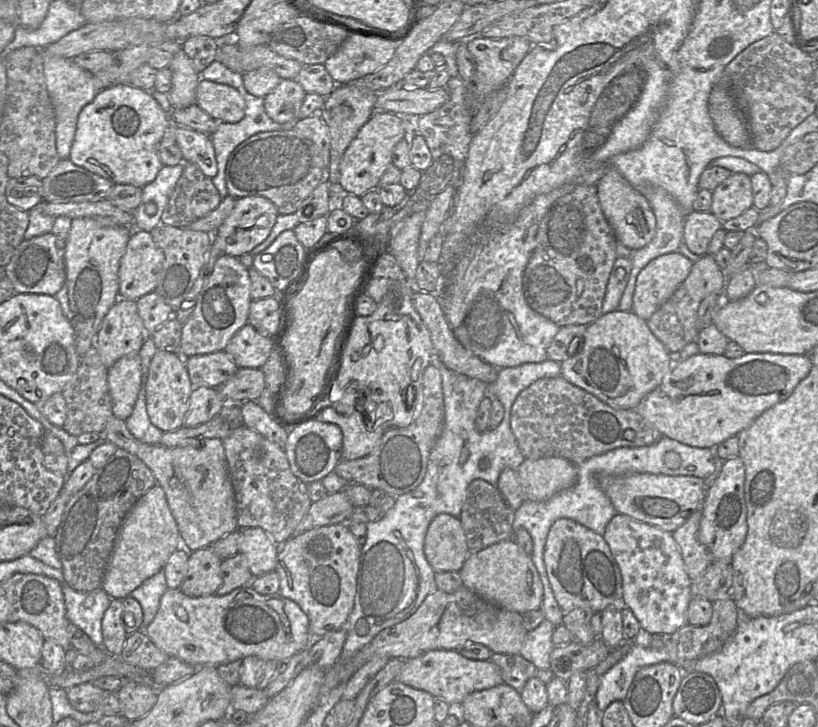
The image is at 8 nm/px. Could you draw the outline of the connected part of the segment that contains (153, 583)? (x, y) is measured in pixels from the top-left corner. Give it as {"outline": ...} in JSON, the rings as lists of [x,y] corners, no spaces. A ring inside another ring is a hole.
{"outline":[[[162,569],[130,593],[129,596],[136,599],[142,607],[143,623],[139,630],[143,634],[146,634],[148,625],[153,621],[159,609],[161,597],[167,589],[165,573]]]}

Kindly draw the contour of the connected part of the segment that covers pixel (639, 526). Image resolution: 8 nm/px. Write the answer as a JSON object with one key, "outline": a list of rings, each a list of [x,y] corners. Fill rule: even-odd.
{"outline":[[[617,513],[602,536],[621,572],[623,603],[631,609],[642,630],[649,634],[671,635],[687,625],[691,579],[672,533]]]}

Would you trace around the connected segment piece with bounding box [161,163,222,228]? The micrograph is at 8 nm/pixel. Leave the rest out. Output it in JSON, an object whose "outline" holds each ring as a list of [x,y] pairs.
{"outline":[[[185,163],[161,222],[175,228],[187,228],[215,210],[221,201],[212,179],[203,174],[196,165]]]}

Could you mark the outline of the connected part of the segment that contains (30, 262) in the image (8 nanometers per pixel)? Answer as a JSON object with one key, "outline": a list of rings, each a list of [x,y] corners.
{"outline":[[[52,232],[24,239],[4,267],[5,277],[11,282],[15,293],[55,295],[66,280],[65,249],[66,241]]]}

